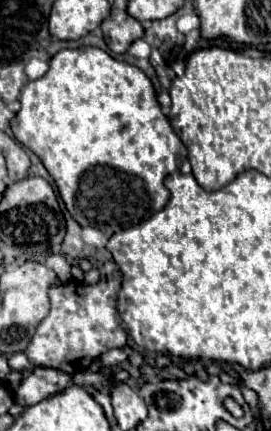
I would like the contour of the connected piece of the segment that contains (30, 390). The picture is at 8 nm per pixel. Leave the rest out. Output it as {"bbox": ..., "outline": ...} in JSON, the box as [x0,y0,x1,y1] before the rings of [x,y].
{"bbox":[16,367,70,407],"outline":[[[34,367],[28,377],[24,377],[22,385],[16,391],[16,401],[24,407],[36,405],[42,399],[56,395],[64,391],[70,385],[70,375],[58,369],[46,369],[46,367]]]}

